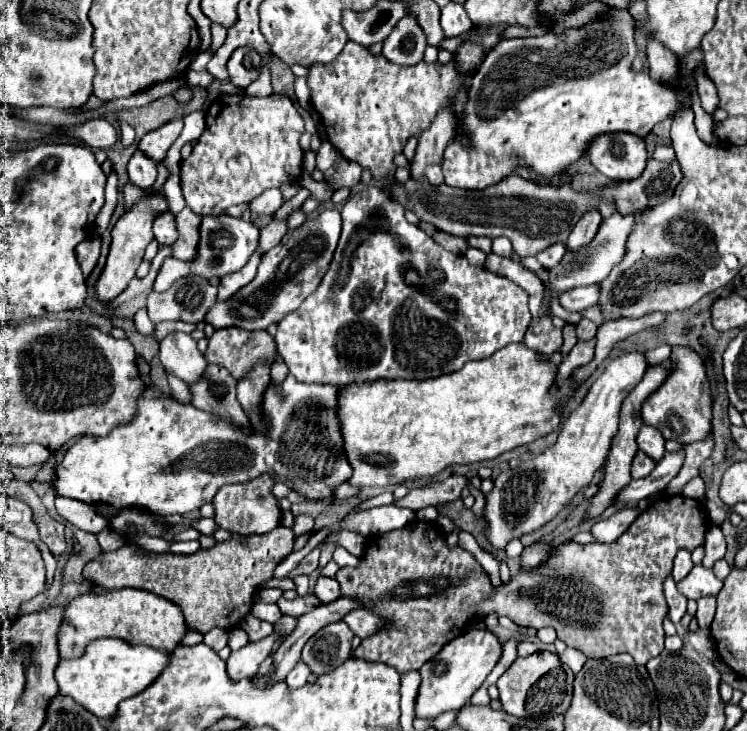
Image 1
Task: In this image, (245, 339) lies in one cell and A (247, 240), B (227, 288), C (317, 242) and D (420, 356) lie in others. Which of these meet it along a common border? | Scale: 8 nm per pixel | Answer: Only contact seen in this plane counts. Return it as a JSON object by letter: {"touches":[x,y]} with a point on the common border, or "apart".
{"A":"apart","B":"apart","C":{"touches":[241,328]},"D":{"touches":[276,346]}}

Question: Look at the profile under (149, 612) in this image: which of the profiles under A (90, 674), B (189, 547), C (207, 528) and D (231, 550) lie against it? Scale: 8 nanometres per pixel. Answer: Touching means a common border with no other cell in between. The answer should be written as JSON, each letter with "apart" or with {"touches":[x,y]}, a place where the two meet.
{"A":{"touches":[119,638]},"B":"apart","C":"apart","D":{"touches":[151,592]}}

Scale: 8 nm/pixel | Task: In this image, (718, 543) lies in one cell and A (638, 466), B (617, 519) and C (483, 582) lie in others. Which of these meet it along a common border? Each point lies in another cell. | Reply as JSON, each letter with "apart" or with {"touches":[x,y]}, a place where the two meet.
{"A":"apart","B":"apart","C":{"touches":[704,534]}}

